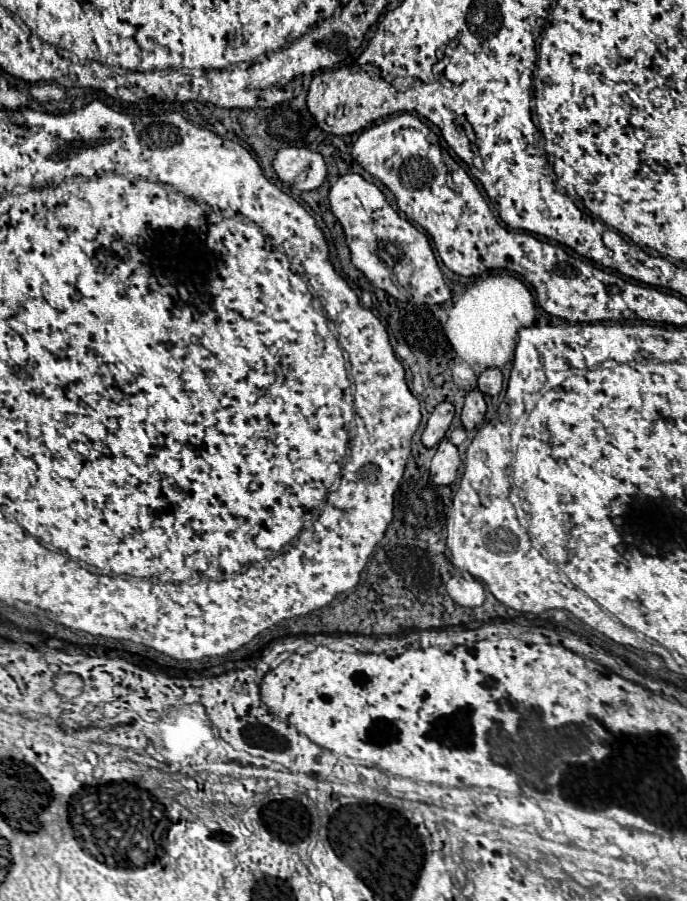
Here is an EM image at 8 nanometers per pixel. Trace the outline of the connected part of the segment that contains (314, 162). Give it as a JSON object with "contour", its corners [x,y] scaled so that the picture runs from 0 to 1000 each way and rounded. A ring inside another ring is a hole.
{"contour":[[[409,164],[397,178],[397,186],[412,202],[435,211],[461,211],[476,198],[476,184],[464,169],[450,164]]]}

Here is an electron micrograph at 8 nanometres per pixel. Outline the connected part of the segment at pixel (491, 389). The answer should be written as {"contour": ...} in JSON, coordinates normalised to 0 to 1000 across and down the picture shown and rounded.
{"contour":[[[709,408],[697,417],[697,433],[712,440],[723,440],[732,431],[732,415],[726,408]]]}

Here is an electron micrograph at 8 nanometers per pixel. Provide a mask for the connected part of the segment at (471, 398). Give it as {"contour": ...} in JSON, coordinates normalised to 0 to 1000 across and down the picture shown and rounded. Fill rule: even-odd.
{"contour":[[[686,433],[680,440],[677,440],[677,451],[674,451],[674,457],[671,457],[671,468],[680,477],[697,473],[706,464],[706,442],[697,433]]]}

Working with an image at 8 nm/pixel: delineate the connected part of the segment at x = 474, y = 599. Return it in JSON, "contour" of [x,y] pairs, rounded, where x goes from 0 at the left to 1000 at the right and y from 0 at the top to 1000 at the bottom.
{"contour":[[[659,639],[651,648],[651,659],[659,664],[659,668],[691,675],[706,668],[706,655],[694,644],[677,644],[674,639]]]}

